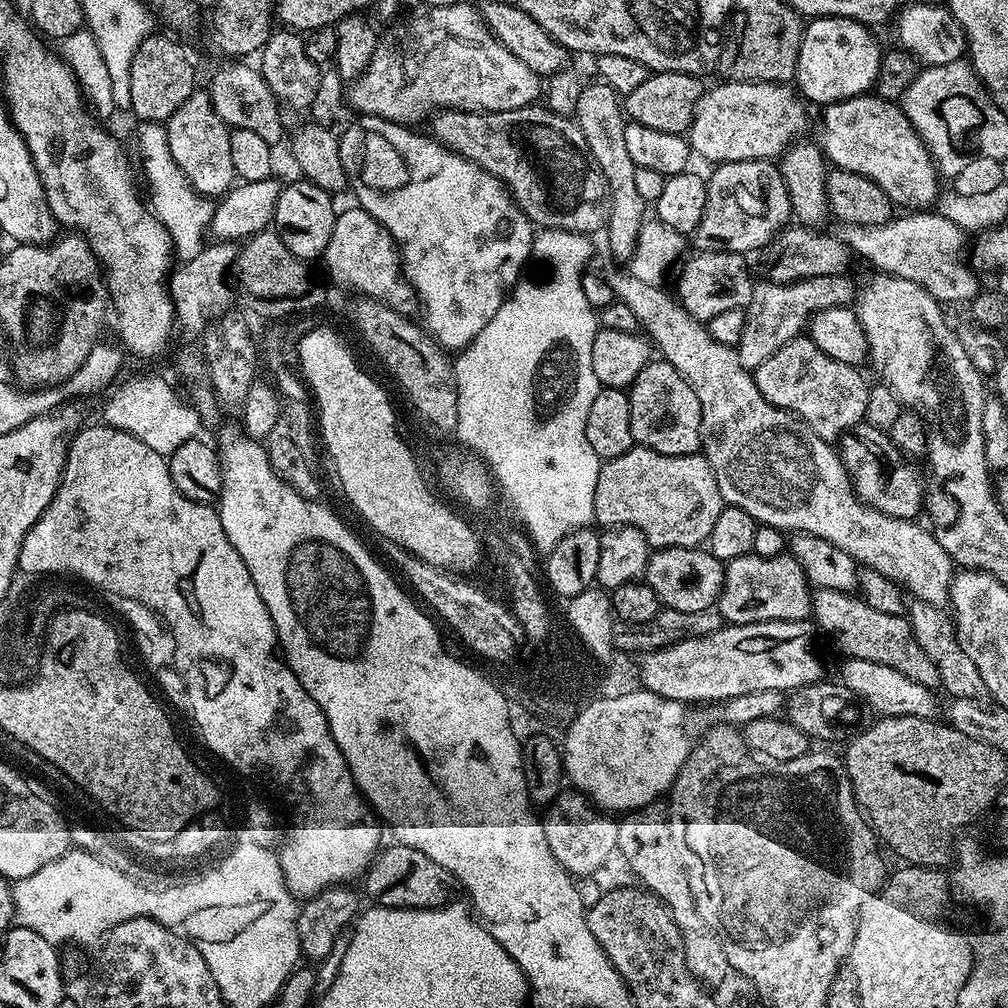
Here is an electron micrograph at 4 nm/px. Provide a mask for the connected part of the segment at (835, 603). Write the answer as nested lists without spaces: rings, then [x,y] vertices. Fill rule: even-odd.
[[[821,588],[812,598],[811,619],[823,635],[825,632],[832,636],[833,642],[845,652],[845,657],[890,666],[930,689],[941,683],[930,654],[922,650],[914,638],[911,623],[904,616],[882,614],[882,610],[874,610],[874,606],[867,604],[859,595]]]

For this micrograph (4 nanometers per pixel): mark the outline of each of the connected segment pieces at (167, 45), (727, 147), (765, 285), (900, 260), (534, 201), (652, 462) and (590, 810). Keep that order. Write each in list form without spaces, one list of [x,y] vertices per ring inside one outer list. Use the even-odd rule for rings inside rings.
[[[153,34],[147,36],[140,43],[138,50],[132,59],[130,68],[130,109],[131,115],[137,116],[140,122],[166,122],[174,114],[174,110],[178,110],[178,106],[182,106],[182,102],[186,102],[186,98],[190,98],[190,94],[197,91],[196,84],[196,68],[192,65],[192,60],[188,57],[188,52],[176,40],[171,40],[168,36],[159,36]]]
[[[745,80],[739,82],[720,82],[717,88],[709,87],[703,98],[698,102],[698,106],[694,110],[694,122],[692,127],[688,129],[686,136],[692,146],[692,151],[697,157],[705,156],[706,159],[712,160],[713,165],[725,164],[726,162],[746,162],[747,160],[772,160],[784,155],[784,151],[795,141],[801,139],[805,135],[804,132],[808,128],[808,108],[803,96],[791,83],[781,82],[778,84],[751,84]]]
[[[819,275],[818,278],[810,278],[806,280],[796,280],[794,283],[778,284],[769,280],[757,281],[752,288],[751,300],[745,309],[747,324],[742,332],[742,340],[736,349],[739,354],[739,360],[744,368],[754,370],[763,362],[766,362],[770,355],[776,353],[788,342],[795,340],[797,336],[803,333],[808,322],[816,312],[824,309],[830,309],[834,306],[847,307],[855,301],[858,292],[857,285],[849,279],[849,275]]]
[[[912,210],[904,215],[908,216],[897,215],[882,225],[841,223],[840,229],[835,229],[834,234],[842,242],[846,242],[859,259],[861,256],[864,260],[870,260],[875,269],[891,276],[918,282],[918,286],[925,288],[938,301],[973,301],[982,285],[976,281],[976,276],[972,273],[973,265],[966,255],[964,229],[936,210]]]
[[[544,106],[515,108],[505,112],[459,112],[457,108],[446,108],[431,117],[431,124],[431,135],[440,143],[485,168],[492,176],[497,176],[533,225],[541,229],[561,228],[581,234],[593,234],[607,225],[610,207],[608,183],[600,163],[594,154],[590,154],[590,146],[575,119],[549,112]]]
[[[634,446],[626,454],[601,463],[598,482],[594,486],[594,520],[597,525],[637,528],[653,549],[694,548],[707,541],[718,514],[725,508],[718,482],[710,462],[702,454],[671,456],[652,448]]]
[[[565,790],[561,792],[553,804],[547,805],[545,812],[548,813],[543,813],[542,819],[546,830],[546,842],[550,842],[550,850],[554,854],[554,858],[558,858],[560,865],[573,877],[581,878],[580,876],[594,875],[611,858],[612,852],[614,856],[617,851],[616,843],[618,842],[620,820],[613,818],[607,811],[601,810],[592,803],[589,797],[579,791]]]

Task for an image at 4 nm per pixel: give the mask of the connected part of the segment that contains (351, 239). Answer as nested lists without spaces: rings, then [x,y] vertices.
[[[351,206],[345,212],[341,211],[334,222],[334,230],[330,234],[330,242],[326,246],[322,257],[323,263],[328,263],[328,272],[340,284],[349,284],[360,291],[364,298],[380,300],[386,306],[390,306],[395,312],[401,312],[404,316],[412,316],[415,308],[418,308],[418,297],[412,283],[408,281],[402,267],[400,249],[388,231],[381,226],[376,219],[362,207]]]

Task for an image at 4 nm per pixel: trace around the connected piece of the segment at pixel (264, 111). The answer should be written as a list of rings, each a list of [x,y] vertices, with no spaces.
[[[224,62],[220,69],[212,76],[212,85],[206,88],[208,97],[212,99],[214,110],[218,118],[227,124],[229,129],[241,128],[251,130],[273,146],[284,136],[284,124],[280,121],[282,105],[270,90],[266,78],[259,67],[252,62]]]

